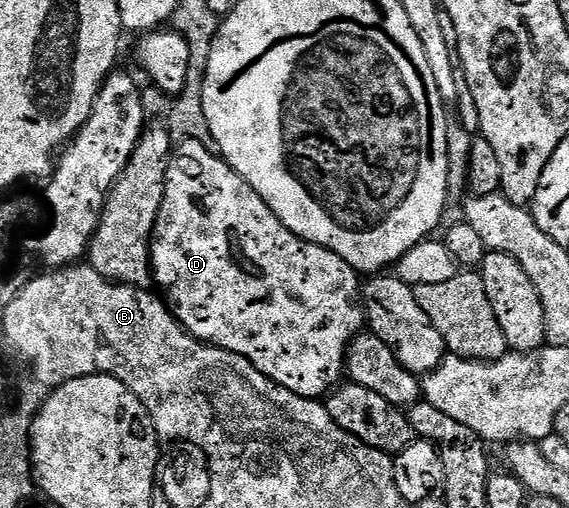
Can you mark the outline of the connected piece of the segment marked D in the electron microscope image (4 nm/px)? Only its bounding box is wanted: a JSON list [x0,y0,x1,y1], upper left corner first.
[150,139,367,400]

